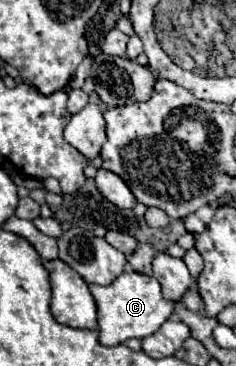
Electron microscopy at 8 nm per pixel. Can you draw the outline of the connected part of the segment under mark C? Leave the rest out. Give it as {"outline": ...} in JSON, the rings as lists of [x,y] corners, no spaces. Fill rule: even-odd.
{"outline":[[[125,271],[111,285],[89,285],[99,309],[99,341],[103,345],[119,345],[127,339],[143,339],[153,335],[175,311],[175,303],[167,301],[155,277]]]}

